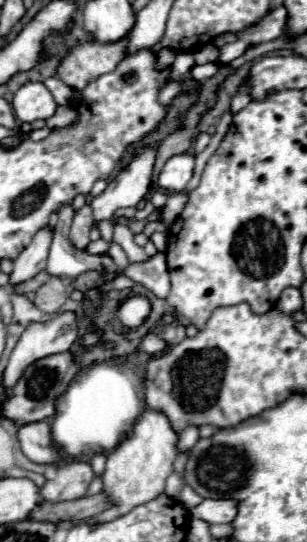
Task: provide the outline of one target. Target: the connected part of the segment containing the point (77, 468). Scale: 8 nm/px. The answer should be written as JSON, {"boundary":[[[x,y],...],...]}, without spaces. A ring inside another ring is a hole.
{"boundary":[[[70,462],[56,468],[56,476],[46,480],[40,488],[40,496],[48,502],[64,502],[86,496],[92,482],[92,468],[88,462]]]}

